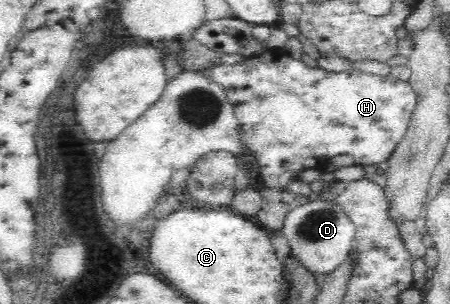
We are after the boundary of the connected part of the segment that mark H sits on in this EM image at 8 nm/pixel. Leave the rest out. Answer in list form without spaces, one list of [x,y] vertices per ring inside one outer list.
[[[274,50],[261,57],[244,59],[232,66],[222,64],[212,69],[203,69],[203,73],[225,87],[239,121],[242,145],[247,146],[257,159],[262,186],[269,188],[285,189],[302,170],[315,169],[317,164],[341,154],[352,156],[354,163],[361,166],[388,162],[395,158],[395,150],[405,138],[416,107],[416,92],[411,84],[391,74],[377,75],[357,68],[339,73],[319,67],[309,68],[301,59]]]

